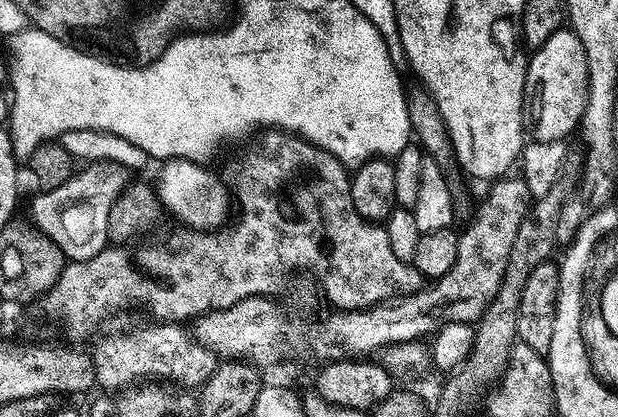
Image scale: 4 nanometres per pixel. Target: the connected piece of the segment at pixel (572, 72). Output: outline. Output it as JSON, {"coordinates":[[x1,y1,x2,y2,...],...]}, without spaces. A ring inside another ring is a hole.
{"coordinates":[[563,27,548,39,540,48,533,50,526,67,526,95,524,98,524,117,535,141,566,141,569,133,579,128,589,101,588,62,585,59,584,43,570,27]]}

